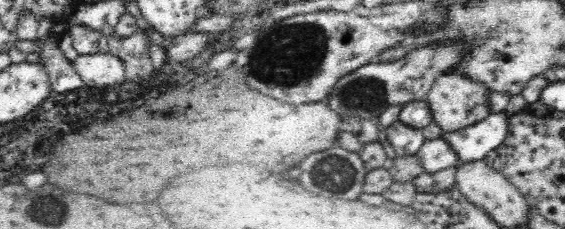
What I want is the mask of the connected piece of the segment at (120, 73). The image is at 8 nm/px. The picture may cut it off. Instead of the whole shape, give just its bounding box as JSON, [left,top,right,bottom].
[73,53,126,89]

